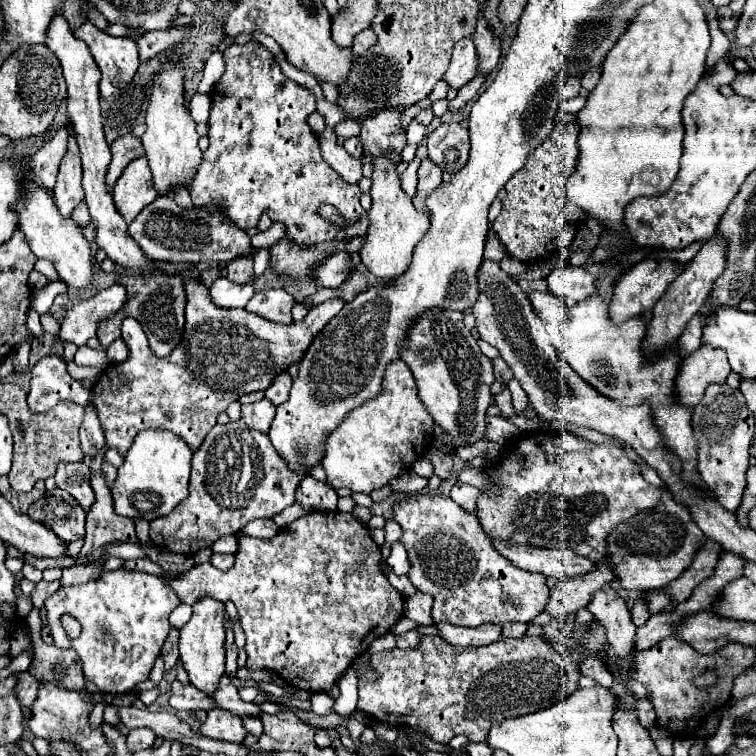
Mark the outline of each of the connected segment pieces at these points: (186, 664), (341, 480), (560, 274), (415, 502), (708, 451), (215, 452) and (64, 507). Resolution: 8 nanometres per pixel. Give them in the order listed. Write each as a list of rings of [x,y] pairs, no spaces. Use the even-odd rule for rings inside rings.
[[[201,596],[193,604],[193,616],[191,620],[181,628],[181,638],[179,638],[179,652],[181,652],[181,662],[183,668],[189,674],[189,682],[207,692],[213,694],[213,690],[219,684],[219,678],[225,672],[225,604],[211,598],[211,596]]]
[[[403,360],[389,364],[385,372],[383,392],[375,400],[369,400],[369,404],[355,408],[351,416],[347,416],[347,420],[341,424],[341,428],[337,428],[337,432],[329,436],[325,456],[323,456],[325,460],[321,462],[321,466],[327,472],[327,484],[335,490],[345,486],[351,488],[353,492],[363,492],[363,494],[371,494],[373,490],[387,486],[389,480],[407,472],[415,460],[427,454],[433,442],[433,426],[435,424],[431,416],[427,416],[427,410],[423,408],[423,404],[419,404],[419,396],[415,392],[415,380],[407,364]]]
[[[561,266],[549,272],[547,284],[563,302],[577,304],[595,294],[595,276],[581,266]]]
[[[423,494],[419,498],[399,502],[395,506],[395,520],[403,528],[401,542],[411,560],[409,578],[413,586],[419,592],[427,592],[435,598],[433,622],[449,622],[455,626],[481,626],[485,622],[505,624],[511,620],[531,622],[537,614],[543,612],[551,594],[549,586],[545,584],[545,576],[515,568],[507,558],[495,552],[477,516],[471,516],[471,512],[463,512],[459,504],[455,504],[451,498]]]
[[[711,384],[703,396],[703,400],[693,410],[693,434],[697,438],[697,470],[707,484],[709,492],[715,500],[729,512],[735,512],[741,504],[741,496],[745,490],[745,472],[749,468],[749,442],[755,434],[755,416],[747,410],[745,398],[739,390],[731,390],[727,384]]]
[[[243,420],[217,424],[193,452],[189,496],[167,516],[151,520],[149,538],[155,546],[193,556],[225,536],[237,534],[255,518],[273,518],[295,502],[295,488],[303,476],[289,472],[271,440],[255,432]]]
[[[61,488],[41,494],[41,498],[29,506],[27,514],[33,520],[51,526],[63,542],[73,542],[85,536],[85,510],[79,508],[79,502]]]

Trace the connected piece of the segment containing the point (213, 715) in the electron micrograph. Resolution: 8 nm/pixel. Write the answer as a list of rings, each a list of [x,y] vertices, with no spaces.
[[[209,710],[207,720],[201,724],[201,734],[221,742],[241,744],[247,736],[247,730],[241,724],[241,718],[227,710]]]

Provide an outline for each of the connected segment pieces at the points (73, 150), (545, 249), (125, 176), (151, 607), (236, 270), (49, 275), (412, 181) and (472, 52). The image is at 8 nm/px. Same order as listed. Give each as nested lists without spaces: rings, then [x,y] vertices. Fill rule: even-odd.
[[[71,128],[71,140],[69,140],[69,150],[59,166],[57,174],[57,184],[55,184],[55,206],[61,212],[63,218],[71,218],[73,208],[83,200],[83,186],[81,186],[81,160],[79,160],[79,148],[75,142],[75,134]]]
[[[577,121],[573,124],[558,123],[543,144],[531,154],[531,160],[505,184],[507,200],[503,202],[503,210],[489,228],[497,234],[505,250],[521,260],[539,260],[549,256],[555,248],[567,248],[573,240],[573,224],[585,218],[585,210],[575,206],[565,196],[565,182],[577,168],[579,160],[579,144],[577,134],[580,127]]]
[[[141,156],[133,160],[119,176],[113,188],[113,202],[117,212],[127,218],[127,222],[133,222],[135,216],[155,198],[157,190],[151,180],[151,170],[147,166],[147,158]]]
[[[125,568],[105,572],[97,580],[91,580],[87,584],[79,586],[61,586],[51,598],[47,598],[47,620],[51,628],[51,636],[55,640],[55,646],[59,648],[75,648],[81,662],[83,672],[89,682],[93,682],[101,692],[107,694],[125,694],[137,688],[139,682],[145,682],[149,678],[149,672],[153,668],[155,656],[161,652],[161,646],[169,632],[169,614],[179,604],[177,594],[171,586],[163,584],[157,576],[151,576],[147,572],[131,572]],[[61,614],[71,614],[81,622],[81,636],[77,640],[69,640],[65,630],[61,628]]]
[[[239,256],[237,260],[227,262],[227,278],[237,284],[253,280],[253,256]]]
[[[37,260],[34,268],[42,273],[48,280],[61,280],[57,274],[57,271],[55,270],[55,267],[48,260]]]
[[[414,158],[409,164],[405,172],[401,174],[401,186],[403,186],[403,190],[409,194],[409,196],[413,196],[417,191],[418,177],[417,170],[421,164],[421,160],[418,158]]]
[[[467,36],[455,44],[451,64],[443,80],[449,82],[451,88],[461,88],[465,82],[469,82],[477,74],[477,70],[479,70],[477,46],[473,42],[473,36]]]

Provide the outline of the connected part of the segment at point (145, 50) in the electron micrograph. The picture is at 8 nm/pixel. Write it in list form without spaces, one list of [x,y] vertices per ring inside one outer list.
[[[190,26],[176,27],[166,30],[153,30],[141,34],[135,42],[139,46],[139,60],[147,62],[159,52],[165,51],[170,46],[182,43],[187,39],[190,32]]]

